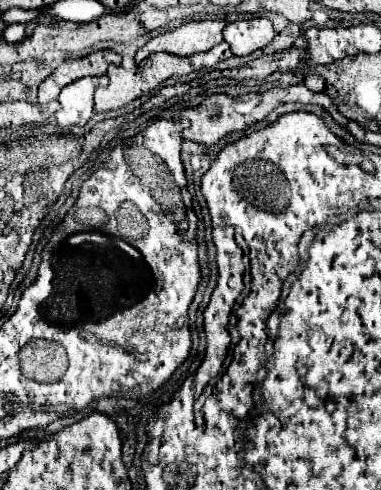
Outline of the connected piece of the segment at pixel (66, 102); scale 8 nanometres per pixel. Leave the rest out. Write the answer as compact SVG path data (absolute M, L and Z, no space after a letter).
M89 77L73 81L69 87L65 87L59 95L61 109L55 115L59 127L71 127L71 125L83 127L93 115L93 91L97 87L107 85L109 85L107 77Z

